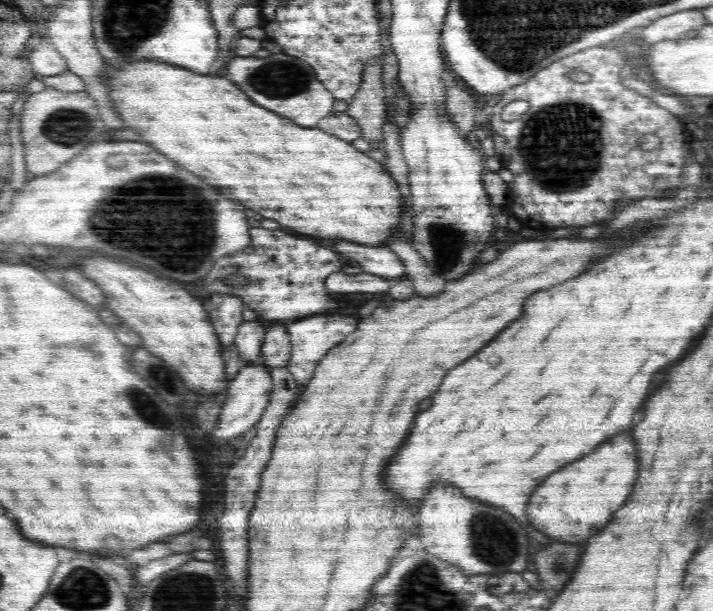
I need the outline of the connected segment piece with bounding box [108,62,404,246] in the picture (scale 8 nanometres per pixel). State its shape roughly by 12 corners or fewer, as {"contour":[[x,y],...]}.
{"contour":[[114,68],[114,109],[220,194],[380,246],[380,161],[220,76]]}

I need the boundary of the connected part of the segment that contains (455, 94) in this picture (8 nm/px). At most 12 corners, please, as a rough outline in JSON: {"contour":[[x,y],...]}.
{"contour":[[458,84],[448,90],[448,117],[464,134],[474,130],[474,98]]}

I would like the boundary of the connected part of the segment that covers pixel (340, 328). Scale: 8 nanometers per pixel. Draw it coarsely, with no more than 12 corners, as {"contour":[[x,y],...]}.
{"contour":[[340,314],[286,322],[287,369],[308,384],[331,348],[358,320]]}

